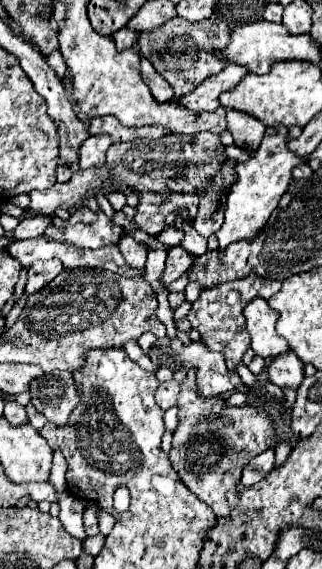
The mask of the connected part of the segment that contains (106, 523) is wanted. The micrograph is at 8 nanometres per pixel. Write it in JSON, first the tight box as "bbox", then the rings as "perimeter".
{"bbox":[91,503,115,536],"perimeter":[[[91,503],[92,507],[98,511],[98,524],[100,532],[107,536],[112,530],[115,520],[108,512],[104,511],[97,503]]]}

